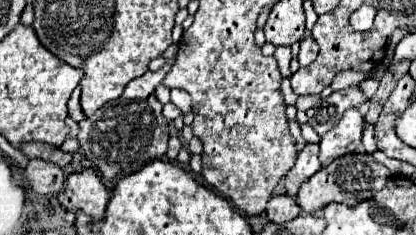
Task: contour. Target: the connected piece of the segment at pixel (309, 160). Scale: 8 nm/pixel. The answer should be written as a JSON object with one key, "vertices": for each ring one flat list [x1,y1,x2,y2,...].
{"vertices":[[307,144,303,152,297,156,295,166,285,176,285,190,289,196,297,196,303,182,307,182,317,170,321,168,319,162,319,144]]}

